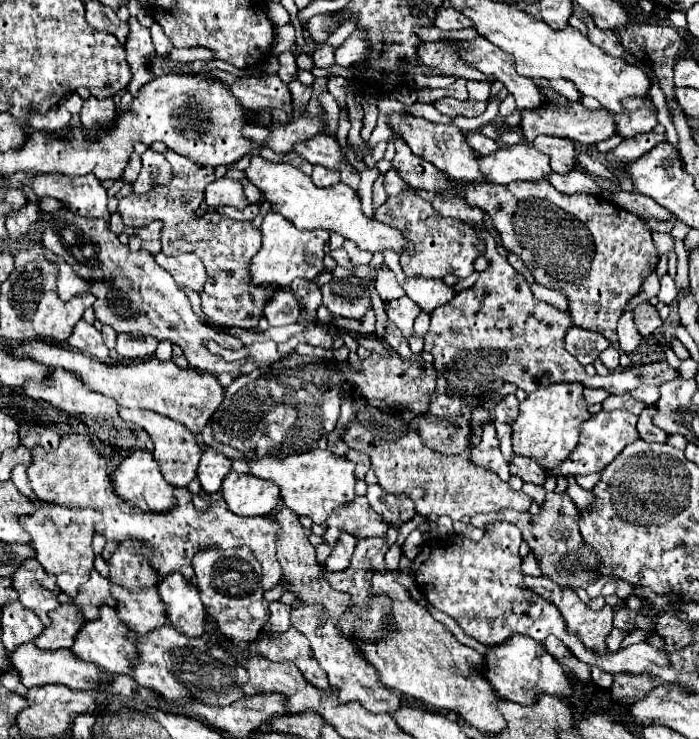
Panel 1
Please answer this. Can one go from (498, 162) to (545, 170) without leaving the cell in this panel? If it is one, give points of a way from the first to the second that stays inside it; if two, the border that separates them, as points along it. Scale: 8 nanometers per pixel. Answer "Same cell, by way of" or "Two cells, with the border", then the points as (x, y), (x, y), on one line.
Same cell, by way of (513, 156), (541, 163)

